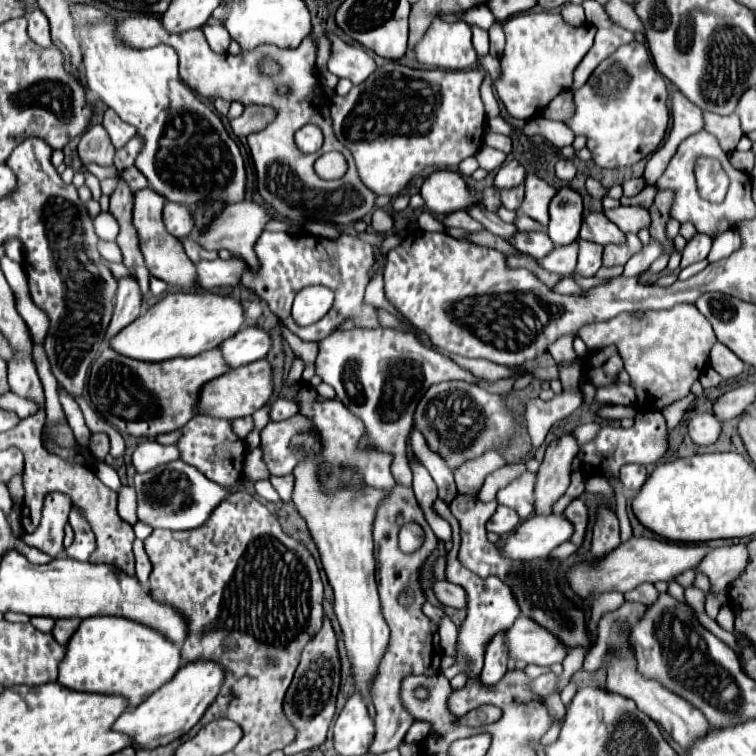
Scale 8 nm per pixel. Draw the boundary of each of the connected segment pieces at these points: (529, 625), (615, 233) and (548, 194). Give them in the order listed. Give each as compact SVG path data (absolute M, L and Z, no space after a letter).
M518 616L518 620L504 632L504 646L510 660L538 666L552 666L566 656L566 648L562 648L550 632L538 628L532 620L524 620L524 616Z
M590 212L582 220L582 228L580 228L582 240L606 246L606 244L622 242L622 236L624 236L624 232L616 224L606 220L606 216L602 216L602 212Z
M528 176L526 178L526 196L520 206L520 212L530 216L532 220L536 220L538 224L546 226L548 224L548 206L550 206L550 200L554 198L554 194L556 194L556 190L550 184L540 180L538 176Z

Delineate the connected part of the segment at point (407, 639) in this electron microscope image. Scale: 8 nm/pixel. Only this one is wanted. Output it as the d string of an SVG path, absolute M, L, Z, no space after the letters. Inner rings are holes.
M396 484L394 488L380 500L376 518L372 524L372 536L374 536L374 556L376 556L376 582L378 582L378 594L382 602L382 612L384 620L390 626L390 644L388 652L382 658L382 664L378 668L378 676L374 678L374 706L376 706L376 718L374 718L374 740L370 744L370 754L382 754L392 748L396 748L408 728L412 726L414 720L402 712L402 704L398 704L398 688L400 680L406 674L434 674L440 670L440 658L442 658L442 648L440 648L440 638L438 638L438 626L432 624L424 612L422 606L426 604L426 594L420 586L420 570L428 556L436 550L438 538L434 536L432 528L428 526L424 512L416 500L412 488L407 488L401 484ZM406 522L416 522L424 528L426 540L420 552L414 556L402 556L398 552L398 530Z

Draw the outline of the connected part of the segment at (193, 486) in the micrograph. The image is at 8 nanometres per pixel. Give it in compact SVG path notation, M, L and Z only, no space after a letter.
M174 460L162 466L156 466L150 472L134 474L134 490L138 496L138 520L164 530L192 530L206 524L214 508L226 498L226 492L218 488L212 480L202 476L190 464L182 464L182 460Z

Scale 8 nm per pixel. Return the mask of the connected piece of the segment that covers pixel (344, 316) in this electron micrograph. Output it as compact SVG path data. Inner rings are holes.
M262 232L258 238L254 252L258 256L258 270L246 268L242 274L242 284L254 290L262 300L268 302L270 310L284 322L284 326L296 334L304 342L318 342L330 336L336 328L342 326L344 320L352 320L356 328L382 328L378 310L372 304L364 302L364 290L370 282L370 268L374 266L374 248L370 242L342 234L338 240L320 238L308 232L302 234L276 234L276 232ZM306 286L326 286L334 292L334 304L326 314L326 322L316 322L312 326L300 328L290 314L294 296Z

